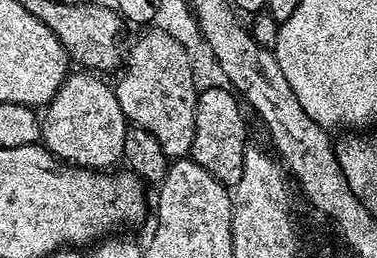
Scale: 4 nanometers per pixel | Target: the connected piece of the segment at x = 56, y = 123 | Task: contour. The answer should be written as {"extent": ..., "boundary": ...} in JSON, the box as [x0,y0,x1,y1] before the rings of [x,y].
{"extent":[40,72,130,172],"boundary":[[[92,72],[69,73],[62,88],[58,88],[56,95],[43,107],[40,142],[62,162],[82,166],[85,170],[108,172],[115,167],[112,166],[115,162],[123,159],[130,123],[122,112],[122,104],[118,104],[115,89],[100,78],[103,77]]]}

